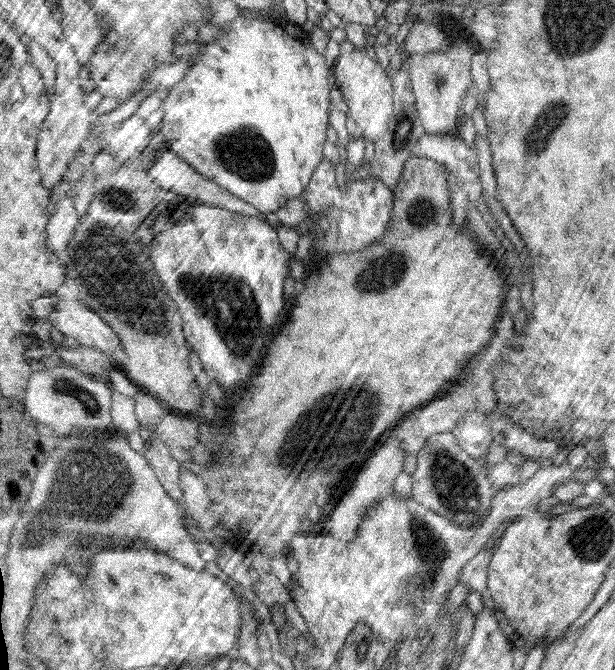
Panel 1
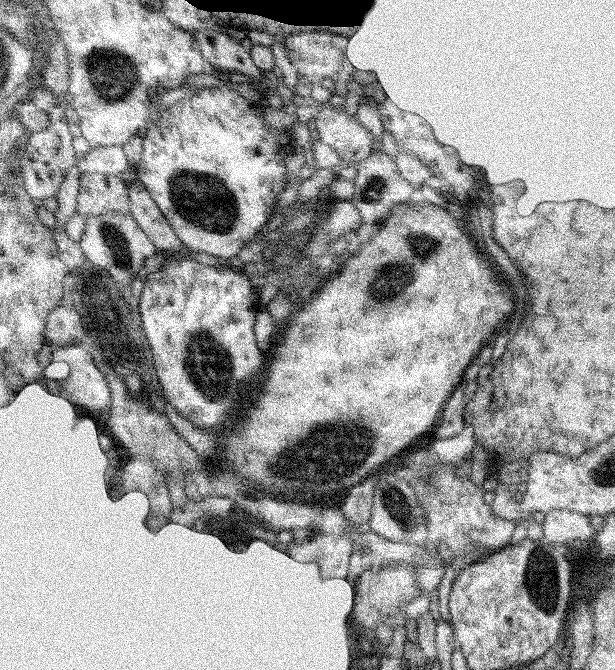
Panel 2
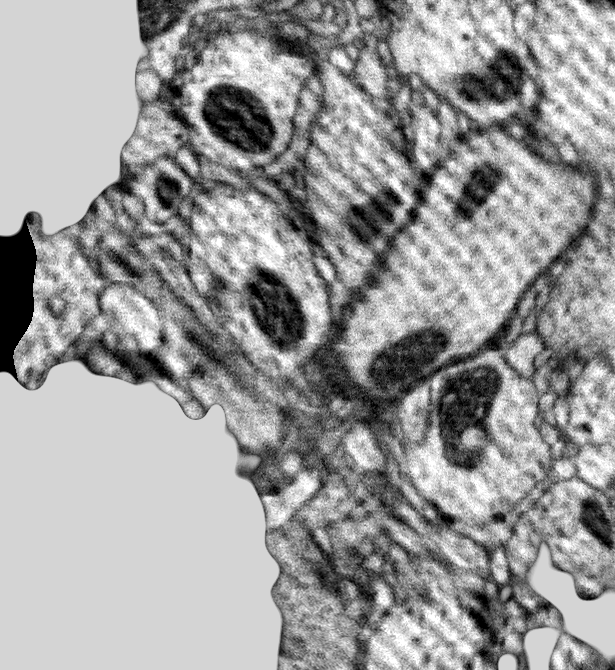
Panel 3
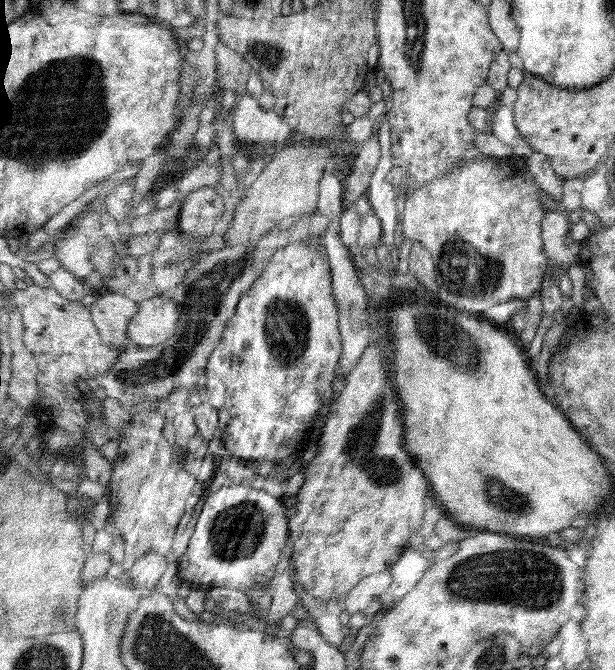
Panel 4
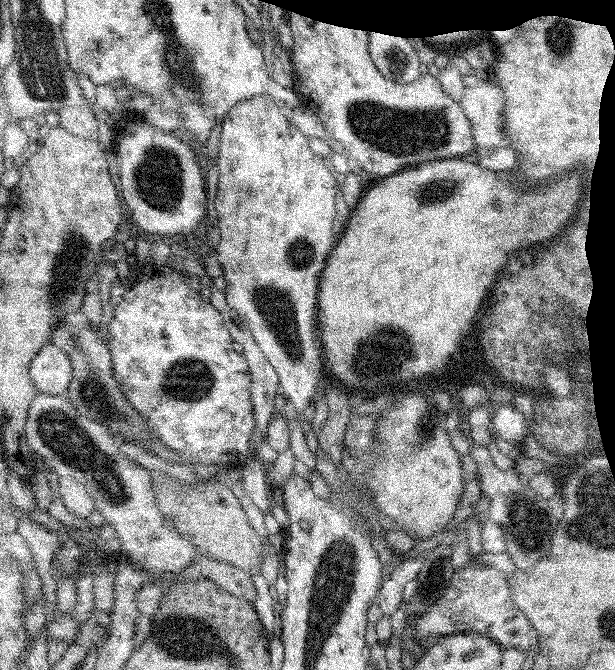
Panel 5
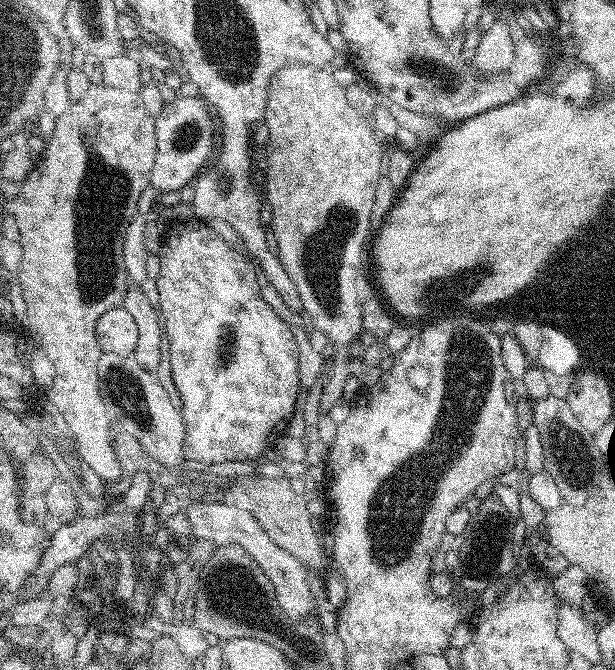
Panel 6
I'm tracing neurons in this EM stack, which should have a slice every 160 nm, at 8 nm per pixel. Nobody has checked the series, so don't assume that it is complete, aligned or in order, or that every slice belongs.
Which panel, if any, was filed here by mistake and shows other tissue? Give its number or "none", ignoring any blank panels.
none

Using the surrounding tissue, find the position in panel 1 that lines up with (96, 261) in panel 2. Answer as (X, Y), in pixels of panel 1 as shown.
(104, 234)

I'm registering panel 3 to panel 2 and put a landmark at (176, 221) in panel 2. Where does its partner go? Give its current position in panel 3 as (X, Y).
(214, 140)

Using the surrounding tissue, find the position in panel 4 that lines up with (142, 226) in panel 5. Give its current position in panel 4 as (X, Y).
(219, 486)

